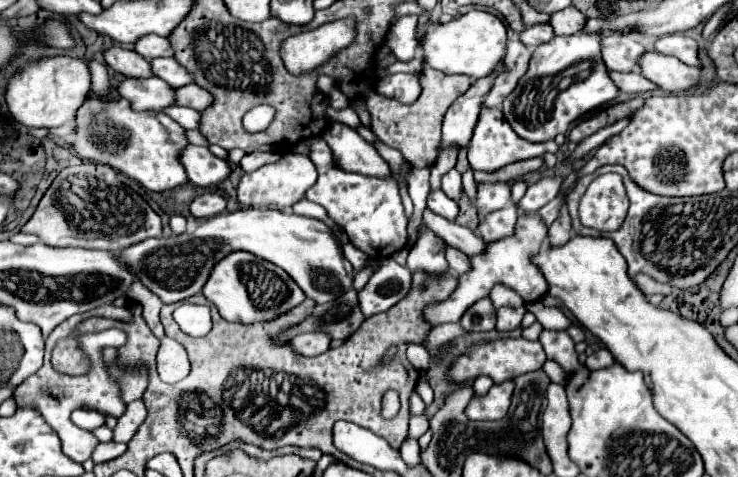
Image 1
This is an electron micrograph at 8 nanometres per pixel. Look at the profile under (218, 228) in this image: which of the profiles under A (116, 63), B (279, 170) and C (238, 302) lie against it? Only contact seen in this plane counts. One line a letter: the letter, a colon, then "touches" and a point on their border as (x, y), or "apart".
A: apart
B: touches (256, 207)
C: touches (259, 258)

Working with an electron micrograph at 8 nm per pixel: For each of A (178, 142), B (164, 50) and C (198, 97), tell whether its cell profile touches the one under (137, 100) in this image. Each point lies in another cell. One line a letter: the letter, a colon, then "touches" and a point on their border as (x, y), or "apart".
A: touches (139, 110)
B: apart
C: touches (173, 96)

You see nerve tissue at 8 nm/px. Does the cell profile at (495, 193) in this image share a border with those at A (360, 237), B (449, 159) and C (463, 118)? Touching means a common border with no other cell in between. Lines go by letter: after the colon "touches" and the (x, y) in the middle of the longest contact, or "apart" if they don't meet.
A: apart
B: apart
C: apart

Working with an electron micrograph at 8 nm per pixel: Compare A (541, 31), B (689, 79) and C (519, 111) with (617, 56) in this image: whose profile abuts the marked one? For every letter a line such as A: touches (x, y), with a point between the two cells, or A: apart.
A: apart
B: touches (638, 60)
C: touches (601, 55)

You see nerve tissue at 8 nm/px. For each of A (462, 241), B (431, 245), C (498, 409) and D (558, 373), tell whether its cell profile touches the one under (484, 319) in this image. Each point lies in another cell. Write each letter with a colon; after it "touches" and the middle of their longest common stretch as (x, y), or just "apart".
A: apart
B: apart
C: apart
D: apart

